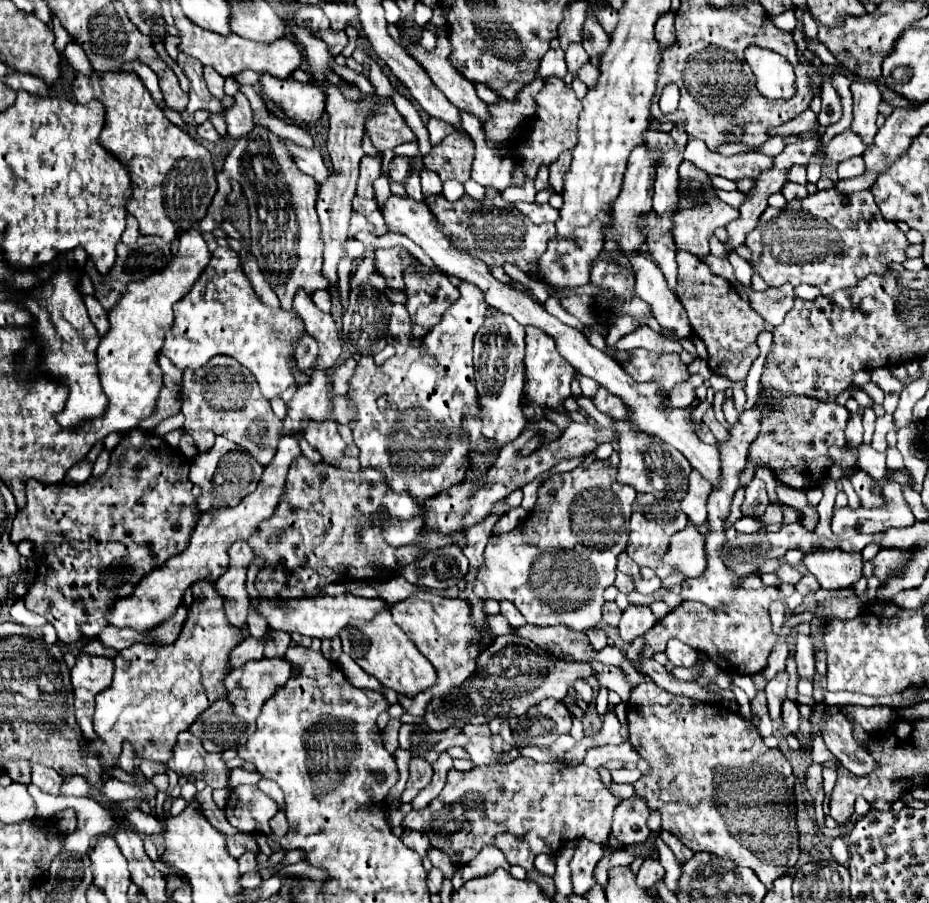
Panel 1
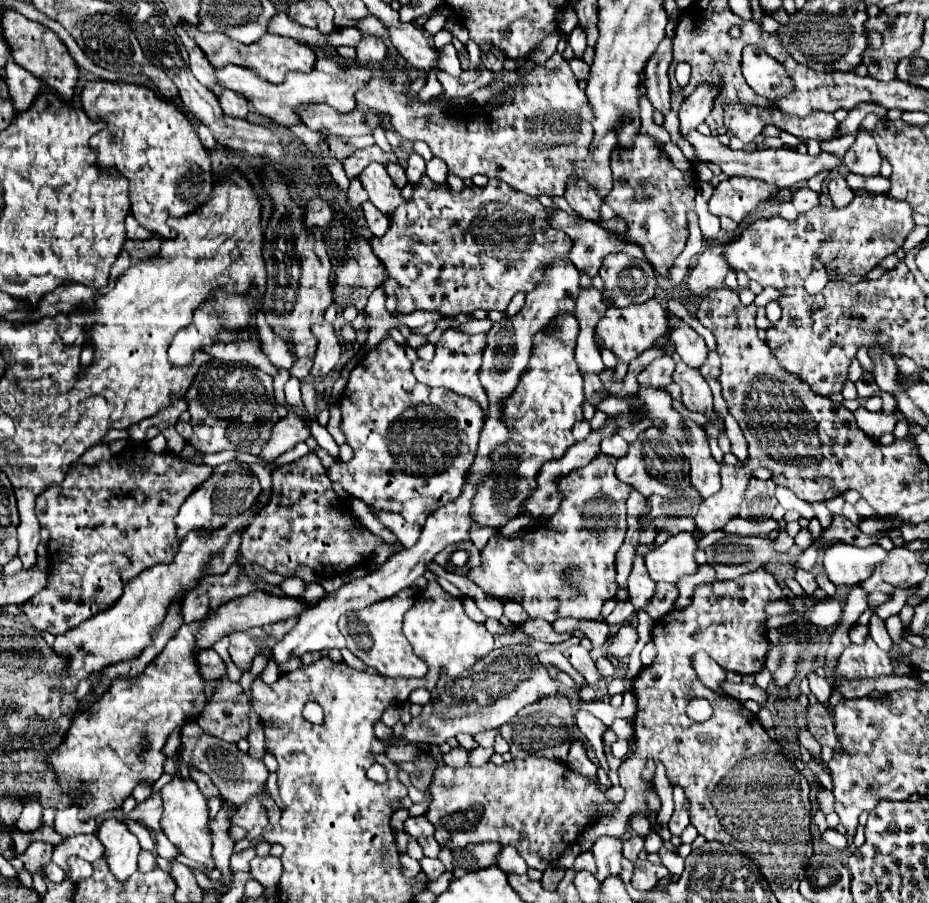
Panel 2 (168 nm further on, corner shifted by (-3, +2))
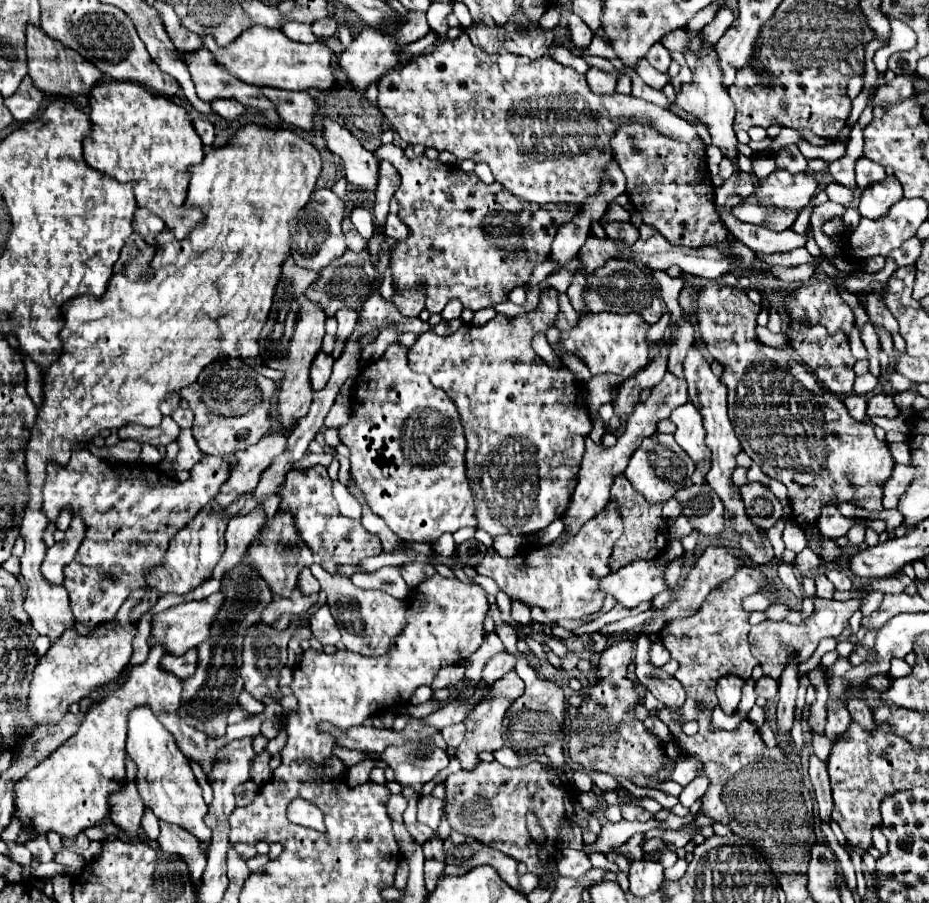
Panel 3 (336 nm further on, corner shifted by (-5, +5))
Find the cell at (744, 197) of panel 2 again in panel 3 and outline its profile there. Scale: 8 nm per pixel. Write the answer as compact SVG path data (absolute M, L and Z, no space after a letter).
M777 169L767 179L761 181L761 185L755 189L755 195L749 197L747 201L803 209L809 205L817 187L819 181L811 173L789 173L785 169Z

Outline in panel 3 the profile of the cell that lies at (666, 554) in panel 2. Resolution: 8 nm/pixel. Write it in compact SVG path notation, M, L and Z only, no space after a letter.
M635 561L601 579L601 591L611 595L617 605L635 609L643 601L651 601L665 589L665 569L655 561Z

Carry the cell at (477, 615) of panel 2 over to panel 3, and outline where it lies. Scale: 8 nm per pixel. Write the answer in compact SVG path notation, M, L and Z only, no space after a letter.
M490 605L487 614L490 614L495 620L495 633L503 641L505 651L517 659L515 671L525 681L525 693L517 701L513 701L513 705L505 713L505 721L503 721L503 743L505 743L505 747L511 747L513 751L519 751L523 755L527 753L527 749L529 749L529 753L545 753L551 759L551 765L557 769L557 767L561 767L565 763L565 757L563 757L563 739L565 739L565 733L563 733L565 693L553 681L541 679L541 677L535 675L535 669L517 651L517 639L515 639L517 633L509 625L503 623L499 616L501 613L498 607L496 605Z

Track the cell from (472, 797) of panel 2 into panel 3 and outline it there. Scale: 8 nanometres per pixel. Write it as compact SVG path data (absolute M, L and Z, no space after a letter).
M497 761L479 763L477 769L473 771L451 773L445 781L445 789L447 789L445 813L449 825L455 831L463 835L473 835L479 843L493 847L519 863L525 863L529 873L541 875L543 865L541 861L537 861L537 845L533 845L533 841L529 839L525 815L529 811L537 813L541 827L549 837L549 845L545 845L545 849L557 851L555 837L559 829L567 823L563 807L563 797L567 795L567 789L551 785L549 773L539 763L529 763L517 769L505 767Z

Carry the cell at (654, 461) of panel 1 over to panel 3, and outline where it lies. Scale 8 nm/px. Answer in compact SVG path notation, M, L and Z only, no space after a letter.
M653 435L651 439L645 439L641 447L633 453L625 475L629 477L631 485L649 501L649 503L665 503L671 499L681 487L691 485L691 473L695 471L695 463L691 457L677 445L673 435Z

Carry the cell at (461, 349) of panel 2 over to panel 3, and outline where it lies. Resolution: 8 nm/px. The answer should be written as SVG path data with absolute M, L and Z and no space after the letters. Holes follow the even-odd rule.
M545 289L541 293L541 299L539 299L539 305L537 309L529 311L529 313L523 313L523 315L517 315L517 317L505 317L505 315L497 315L495 319L491 319L489 323L485 323L483 327L475 327L471 323L463 323L459 327L457 333L453 335L447 335L447 337L441 337L433 331L429 333L423 333L417 337L415 345L407 351L407 361L409 361L409 367L417 373L425 373L431 383L439 389L443 389L451 399L453 403L457 405L457 411L459 411L459 417L461 417L461 425L465 429L465 439L467 439L467 453L465 453L465 465L467 465L467 477L471 481L471 487L473 487L473 493L475 493L475 517L477 517L477 527L487 531L489 535L497 537L497 535L503 535L503 533L511 533L511 535L529 535L529 533L537 533L537 531L543 531L547 525L551 525L557 517L561 517L569 505L569 499L573 495L573 489L577 485L577 473L579 473L579 467L581 467L581 457L585 453L585 437L591 433L593 425L591 425L591 419L589 419L589 411L586 406L585 397L583 397L583 385L579 381L575 381L575 375L567 369L567 367L561 367L561 369L553 369L549 367L545 361L537 359L537 361L531 361L527 355L525 355L525 347L527 343L531 343L531 337L537 333L537 329L545 331L547 327L553 325L555 317L557 317L557 311L559 311L559 305L557 305L557 299L551 299L551 291L553 289ZM527 317L545 317L545 319L539 319L537 323L537 329L531 327L527 323Z

